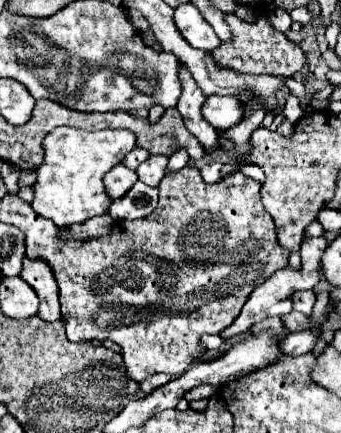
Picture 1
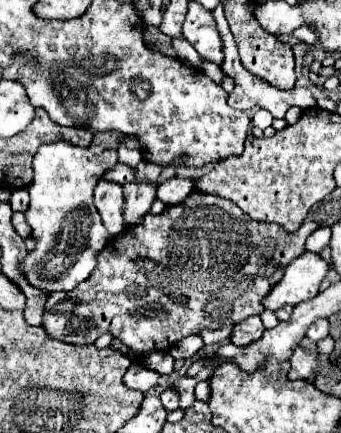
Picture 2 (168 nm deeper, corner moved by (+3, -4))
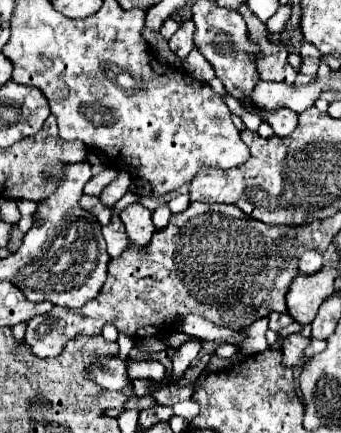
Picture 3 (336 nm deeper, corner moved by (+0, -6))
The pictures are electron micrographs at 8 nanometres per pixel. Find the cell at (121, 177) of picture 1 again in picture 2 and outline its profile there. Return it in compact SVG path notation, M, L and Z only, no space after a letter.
M100 179L94 189L94 201L98 213L102 215L104 227L110 235L118 235L126 229L122 221L122 187L114 185L114 181Z

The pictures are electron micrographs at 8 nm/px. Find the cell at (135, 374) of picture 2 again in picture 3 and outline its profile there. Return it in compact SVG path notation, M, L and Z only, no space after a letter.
M117 357L95 359L93 369L89 369L89 379L107 391L121 391L123 387L131 385L131 379L127 377L125 361Z

